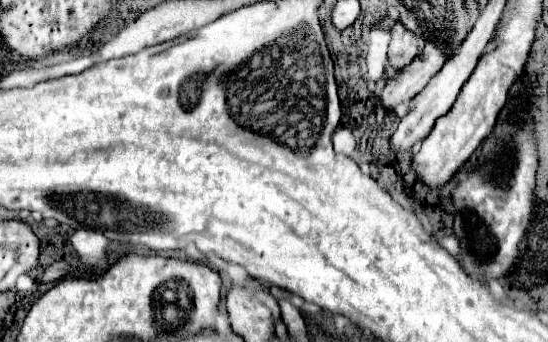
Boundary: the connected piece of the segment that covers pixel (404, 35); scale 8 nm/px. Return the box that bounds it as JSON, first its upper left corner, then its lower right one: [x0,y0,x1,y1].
[389,23,425,71]

